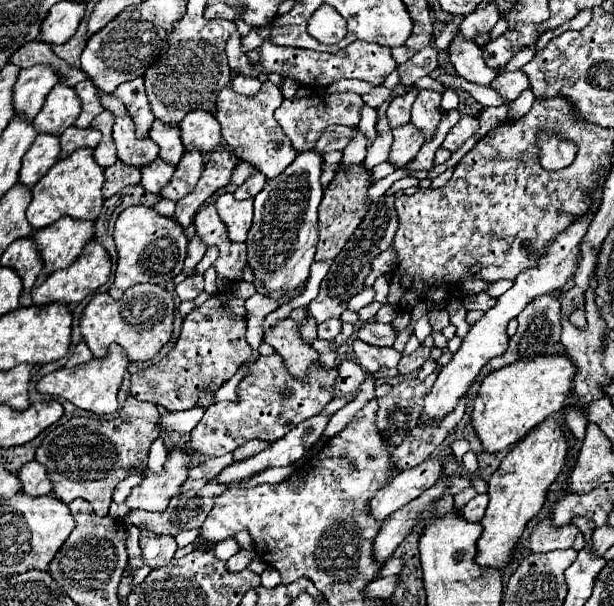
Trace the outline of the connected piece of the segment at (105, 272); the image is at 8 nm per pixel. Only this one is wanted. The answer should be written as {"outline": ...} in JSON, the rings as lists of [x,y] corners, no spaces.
{"outline":[[[90,240],[86,244],[86,252],[82,256],[76,258],[76,262],[72,266],[68,266],[66,270],[56,270],[52,276],[46,278],[46,282],[38,288],[32,288],[32,302],[42,306],[42,304],[50,304],[50,302],[82,302],[88,294],[92,294],[96,288],[100,288],[102,284],[108,282],[112,272],[112,258],[106,252],[106,248],[96,242]]]}

